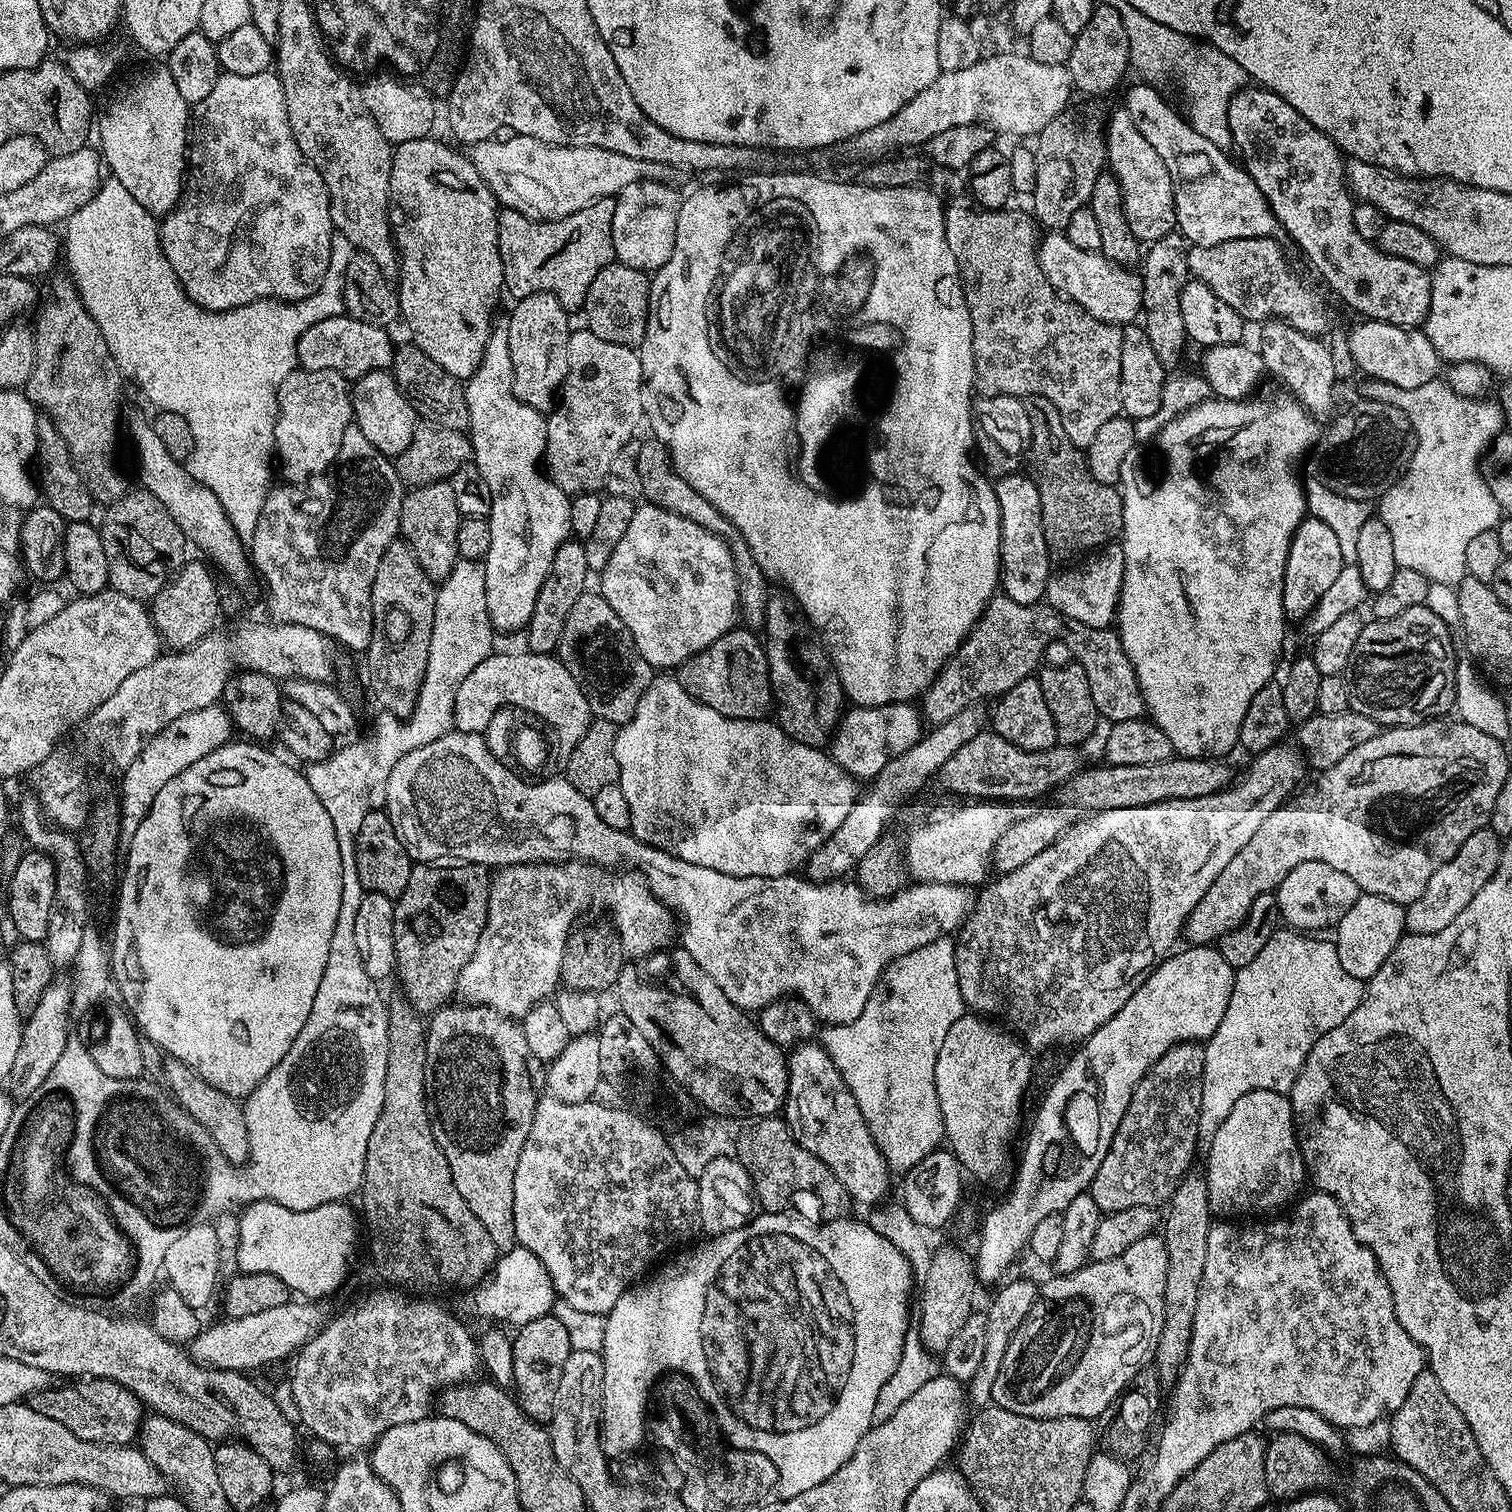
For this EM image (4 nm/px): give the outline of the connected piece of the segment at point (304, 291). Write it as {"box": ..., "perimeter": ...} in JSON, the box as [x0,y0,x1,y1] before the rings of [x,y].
{"box":[158,70,334,312],"perimeter":[[[269,70],[262,74],[230,74],[224,72],[214,82],[214,90],[210,90],[210,94],[206,94],[206,98],[202,98],[200,104],[195,105],[194,111],[190,116],[190,147],[186,153],[186,179],[184,182],[184,190],[180,193],[180,201],[176,203],[176,207],[163,217],[162,223],[159,225],[158,231],[160,234],[160,248],[164,251],[165,258],[170,262],[170,266],[174,270],[176,279],[180,281],[184,292],[190,297],[200,308],[207,308],[209,312],[229,312],[232,308],[238,306],[246,306],[255,300],[283,300],[285,302],[295,302],[297,300],[305,300],[310,294],[314,294],[320,289],[320,284],[324,281],[324,277],[329,275],[332,264],[332,236],[334,237],[334,229],[332,219],[330,218],[330,198],[328,191],[324,185],[322,174],[318,174],[318,170],[311,164],[310,161],[302,154],[302,150],[298,150],[298,142],[294,142],[294,134],[290,130],[290,118],[286,114],[286,98],[282,90],[282,82],[275,71]]]}

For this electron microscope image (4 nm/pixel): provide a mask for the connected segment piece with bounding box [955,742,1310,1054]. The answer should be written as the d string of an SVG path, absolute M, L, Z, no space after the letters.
M1288 742L1275 744L1273 748L1259 753L1253 760L1256 761L1245 770L1244 777L1237 782L1236 788L1234 784L1225 788L1223 792L1206 794L1202 798L1182 798L1158 802L1150 806L1093 812L1080 824L1073 823L1065 828L1053 844L1046 846L1046 850L1042 850L1042 854L1030 858L1030 862L1018 866L1018 870L997 875L995 877L997 880L993 879L983 889L985 892L982 894L980 892L975 897L975 908L969 913L963 928L959 929L955 937L956 973L965 1005L973 1013L1003 1022L1009 1029L1014 1030L1015 1035L1036 1054L1046 1051L1047 1048L1056 1048L1059 1044L1079 1045L1087 1040L1090 1034L1094 1034L1094 1030L1110 1022L1110 1018L1114 1018L1114 1014L1118 1014L1118 1010L1122 1010L1122 1006L1130 1002L1130 994L1134 994L1134 990L1142 986L1142 982L1152 970L1177 947L1176 939L1178 941L1181 939L1184 923L1190 910L1194 910L1194 906L1202 902L1202 894L1206 894L1206 890L1214 886L1214 878L1218 878L1218 874L1222 874L1222 870L1226 870L1226 865L1234 859L1234 854L1238 854L1238 850L1242 850L1242 846L1250 842L1250 837L1258 831L1258 826L1262 826L1262 822L1266 822L1266 818L1270 818L1270 814L1274 814L1274 810L1278 810L1281 804L1297 791L1296 784L1305 783L1304 775L1310 772L1309 765L1299 747L1292 745L1291 748Z

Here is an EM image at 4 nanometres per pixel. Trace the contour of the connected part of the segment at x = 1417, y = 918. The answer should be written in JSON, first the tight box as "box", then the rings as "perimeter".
{"box":[1407,827,1501,934],"perimeter":[[[1489,827],[1470,834],[1470,838],[1462,842],[1458,854],[1454,854],[1450,862],[1434,870],[1430,882],[1426,882],[1426,890],[1422,890],[1422,898],[1407,905],[1407,931],[1411,934],[1438,934],[1438,930],[1446,930],[1446,926],[1450,926],[1450,922],[1454,922],[1454,918],[1458,918],[1458,914],[1462,914],[1462,910],[1470,906],[1474,894],[1478,894],[1478,890],[1482,890],[1482,886],[1492,880],[1494,870],[1498,870],[1500,865],[1501,843],[1501,837]]]}

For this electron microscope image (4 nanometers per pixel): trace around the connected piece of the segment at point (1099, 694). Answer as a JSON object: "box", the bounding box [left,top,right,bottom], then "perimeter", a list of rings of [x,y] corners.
{"box":[922,594,1145,726],"perimeter":[[[1003,594],[993,596],[980,616],[980,621],[970,630],[970,634],[962,642],[959,650],[944,664],[944,669],[934,678],[934,682],[925,690],[922,703],[922,716],[929,725],[935,726],[954,718],[954,714],[966,710],[966,706],[987,701],[987,696],[999,698],[1010,691],[1018,682],[1029,679],[1041,667],[1044,651],[1055,640],[1061,640],[1070,648],[1073,661],[1086,670],[1086,678],[1090,678],[1090,694],[1094,694],[1094,706],[1097,713],[1109,724],[1139,720],[1145,715],[1142,690],[1138,686],[1138,678],[1134,674],[1134,666],[1130,666],[1130,658],[1126,658],[1126,650],[1122,650],[1119,635],[1111,627],[1095,628],[1086,626],[1077,620],[1070,620],[1058,610],[1048,607],[1047,603],[1023,604],[1014,602],[1014,598]]]}

